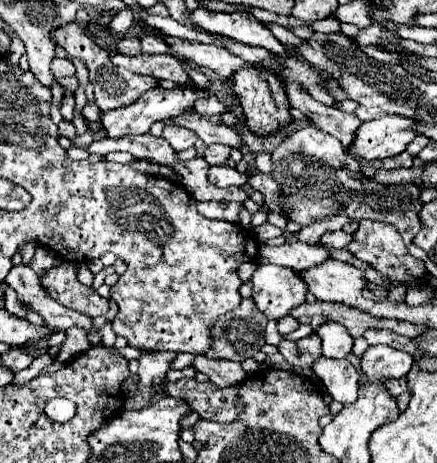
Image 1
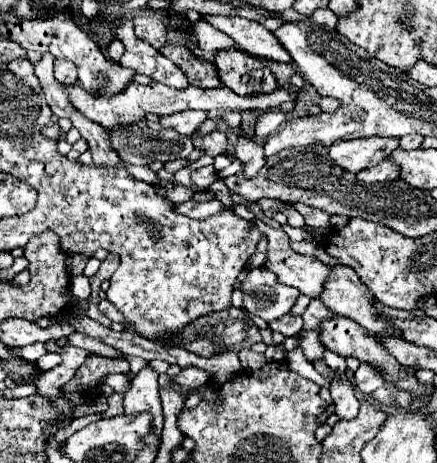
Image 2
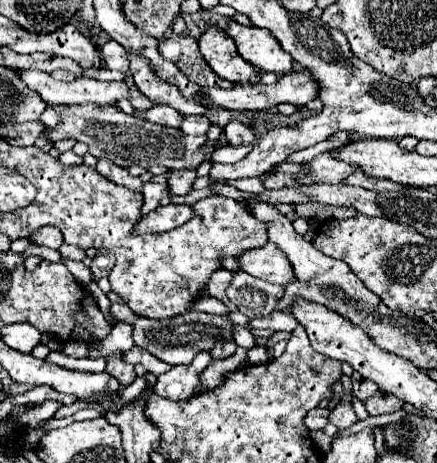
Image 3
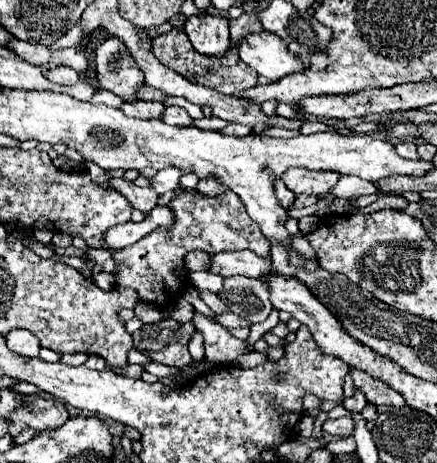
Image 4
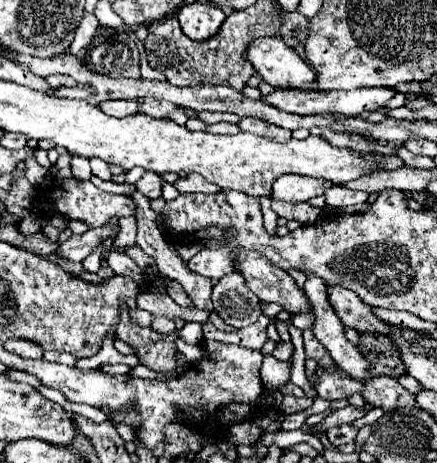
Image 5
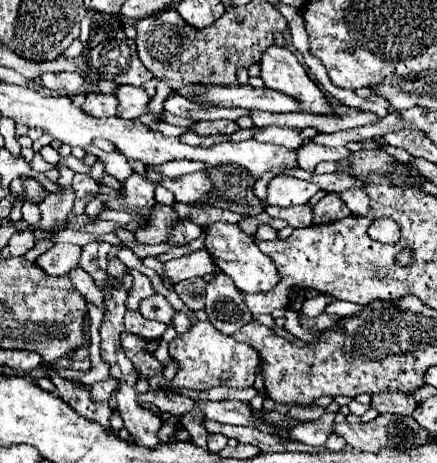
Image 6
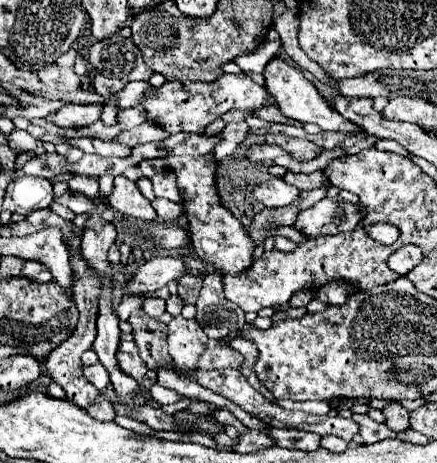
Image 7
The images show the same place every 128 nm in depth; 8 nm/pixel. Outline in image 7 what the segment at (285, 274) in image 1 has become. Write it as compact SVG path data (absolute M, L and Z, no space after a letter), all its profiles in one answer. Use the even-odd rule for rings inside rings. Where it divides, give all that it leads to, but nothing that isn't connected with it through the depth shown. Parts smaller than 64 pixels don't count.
M214 272L204 278L204 286L196 300L196 322L208 338L220 340L230 330L244 326L244 310L226 300L222 290L222 276Z

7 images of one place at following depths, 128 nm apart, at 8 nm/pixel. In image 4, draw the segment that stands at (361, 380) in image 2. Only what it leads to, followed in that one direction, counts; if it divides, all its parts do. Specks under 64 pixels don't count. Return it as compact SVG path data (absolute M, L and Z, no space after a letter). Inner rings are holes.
M356 392L352 398L344 398L344 408L346 408L348 412L362 412L366 404L368 404L368 402L364 400L364 396L360 396L360 392Z

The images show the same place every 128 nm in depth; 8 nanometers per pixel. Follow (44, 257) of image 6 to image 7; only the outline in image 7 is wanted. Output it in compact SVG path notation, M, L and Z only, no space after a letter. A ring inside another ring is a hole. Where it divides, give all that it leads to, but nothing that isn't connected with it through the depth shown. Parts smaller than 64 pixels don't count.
M34 260L24 264L24 268L22 268L22 276L28 278L28 280L32 280L32 282L38 282L38 284L52 280L52 278L48 276L48 270L44 268L44 264L36 264Z

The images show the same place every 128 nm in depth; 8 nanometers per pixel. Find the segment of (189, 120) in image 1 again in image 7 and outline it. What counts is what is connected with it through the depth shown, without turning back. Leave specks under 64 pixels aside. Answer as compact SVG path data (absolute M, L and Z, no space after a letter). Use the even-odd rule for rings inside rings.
M68 104L56 112L50 112L46 120L62 128L82 128L96 122L100 118L100 112L102 112L102 106L98 104L88 104L88 106Z

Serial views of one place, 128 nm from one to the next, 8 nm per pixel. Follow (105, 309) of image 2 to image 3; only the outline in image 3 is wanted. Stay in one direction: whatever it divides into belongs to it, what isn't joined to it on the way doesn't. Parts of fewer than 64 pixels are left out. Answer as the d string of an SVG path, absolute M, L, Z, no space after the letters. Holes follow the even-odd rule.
M112 304L110 310L120 322L134 324L134 342L138 348L148 350L158 360L162 360L170 366L190 364L198 352L210 350L212 344L216 344L216 340L232 340L232 322L228 320L228 316L214 316L214 314L204 314L204 312L186 312L186 314L168 318L168 320L152 320L152 318L136 316L124 304Z

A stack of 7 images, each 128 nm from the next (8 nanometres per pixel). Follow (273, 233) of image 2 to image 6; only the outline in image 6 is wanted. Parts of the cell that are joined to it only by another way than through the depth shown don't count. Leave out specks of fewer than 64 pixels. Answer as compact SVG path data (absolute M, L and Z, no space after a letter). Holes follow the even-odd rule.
M196 250L188 256L164 262L164 272L160 274L160 280L166 282L170 280L172 284L180 282L180 280L188 280L188 278L196 278L196 276L206 276L214 272L214 264L212 258L208 256L206 250Z

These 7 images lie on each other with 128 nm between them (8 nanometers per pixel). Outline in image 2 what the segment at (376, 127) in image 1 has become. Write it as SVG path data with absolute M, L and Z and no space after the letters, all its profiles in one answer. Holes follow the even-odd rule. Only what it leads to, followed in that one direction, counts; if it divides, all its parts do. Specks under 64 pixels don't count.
M356 138L356 140L342 140L328 148L328 156L336 166L346 172L358 174L364 168L372 168L374 164L382 162L392 148L398 148L398 138Z

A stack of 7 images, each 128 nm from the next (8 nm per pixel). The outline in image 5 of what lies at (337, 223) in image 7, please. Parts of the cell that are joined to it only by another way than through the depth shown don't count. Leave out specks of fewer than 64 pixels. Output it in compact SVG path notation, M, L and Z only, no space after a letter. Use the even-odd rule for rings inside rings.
M332 186L328 188L328 192L324 192L326 196L326 206L336 210L336 208L348 208L354 204L362 204L366 202L368 194L360 192L360 190L348 190L344 186Z

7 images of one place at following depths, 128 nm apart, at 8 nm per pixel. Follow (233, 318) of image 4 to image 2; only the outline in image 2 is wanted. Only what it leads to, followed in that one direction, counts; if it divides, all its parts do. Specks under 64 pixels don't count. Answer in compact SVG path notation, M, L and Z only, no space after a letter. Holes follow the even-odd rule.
M288 312L288 314L280 316L278 320L268 322L268 328L270 328L272 332L280 332L280 334L284 334L284 336L294 336L294 334L298 334L298 332L302 330L302 318Z

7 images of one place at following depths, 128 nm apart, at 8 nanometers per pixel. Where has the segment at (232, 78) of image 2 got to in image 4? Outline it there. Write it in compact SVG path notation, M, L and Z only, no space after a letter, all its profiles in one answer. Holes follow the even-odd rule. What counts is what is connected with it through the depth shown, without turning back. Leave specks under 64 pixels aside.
M196 14L186 18L184 32L200 54L222 56L230 48L228 20L218 14Z

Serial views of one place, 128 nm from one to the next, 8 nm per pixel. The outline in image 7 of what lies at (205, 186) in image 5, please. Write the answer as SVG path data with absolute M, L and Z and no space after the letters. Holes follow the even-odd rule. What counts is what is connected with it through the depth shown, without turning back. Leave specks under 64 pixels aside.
M164 172L164 174L156 174L150 178L152 182L152 190L156 194L156 198L166 198L170 202L180 202L180 192L176 188L176 176L172 176L172 172Z

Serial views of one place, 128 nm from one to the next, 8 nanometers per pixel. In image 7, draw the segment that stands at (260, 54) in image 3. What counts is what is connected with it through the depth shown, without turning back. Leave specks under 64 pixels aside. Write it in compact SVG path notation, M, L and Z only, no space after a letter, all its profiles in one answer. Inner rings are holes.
M272 58L266 68L264 68L264 78L266 78L266 90L270 92L270 96L274 96L276 100L276 108L290 120L298 120L302 124L306 122L314 122L318 124L322 130L328 130L328 132L344 132L344 134L352 134L352 136L358 136L362 134L362 130L354 124L354 122L348 122L344 116L340 116L320 94L318 90L312 86L312 82L308 82L304 78L304 74L286 64L282 58Z

